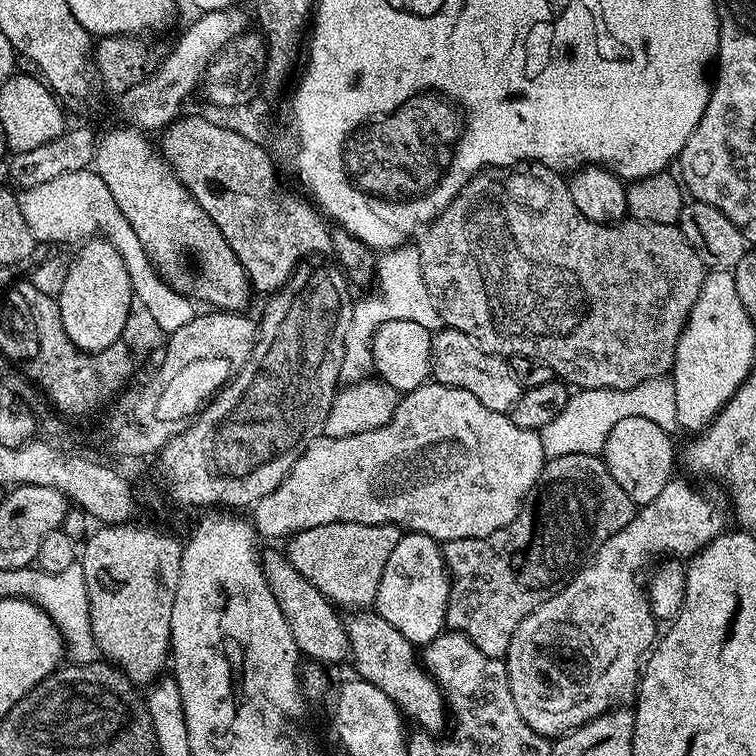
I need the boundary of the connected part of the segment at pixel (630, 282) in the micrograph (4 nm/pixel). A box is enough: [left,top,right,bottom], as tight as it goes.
[418,162,706,390]

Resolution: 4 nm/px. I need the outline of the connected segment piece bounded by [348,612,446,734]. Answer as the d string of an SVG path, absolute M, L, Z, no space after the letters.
M368 612L362 622L366 629L360 628L357 632L349 633L349 653L351 663L357 670L355 672L359 679L368 681L374 686L380 688L384 694L389 696L397 705L400 712L409 719L412 718L418 722L425 733L434 734L435 731L442 726L442 718L446 716L443 705L436 704L432 696L437 695L438 688L435 681L419 666L415 665L412 670L398 668L396 660L390 662L388 660L388 650L384 652L384 644L388 646L388 642L400 642L398 630L394 630L388 622L386 622L379 613Z

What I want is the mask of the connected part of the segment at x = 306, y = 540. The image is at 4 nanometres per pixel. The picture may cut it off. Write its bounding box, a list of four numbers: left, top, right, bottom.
[286,524,401,610]

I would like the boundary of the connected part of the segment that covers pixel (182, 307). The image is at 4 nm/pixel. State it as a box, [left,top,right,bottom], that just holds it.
[19,170,198,334]

